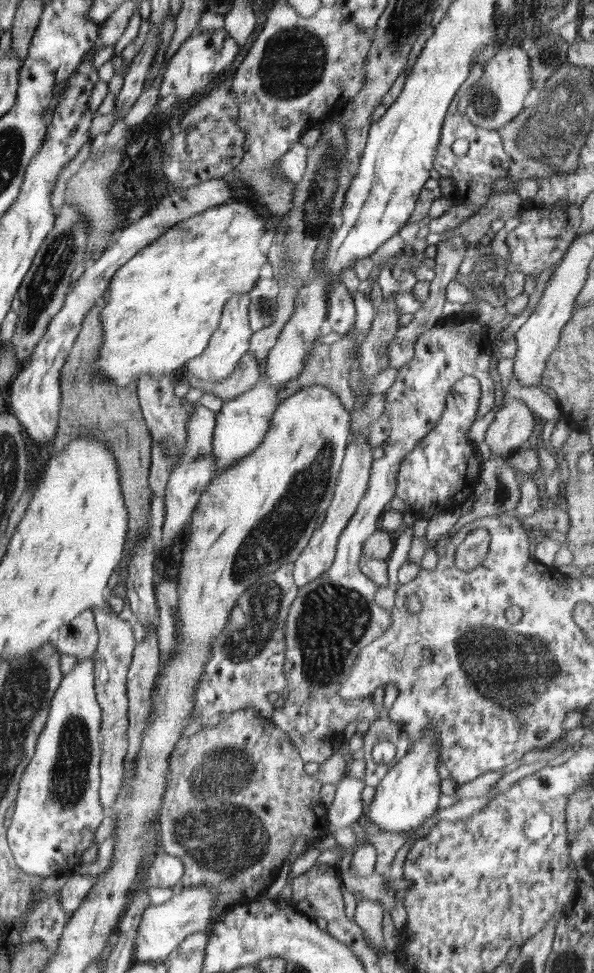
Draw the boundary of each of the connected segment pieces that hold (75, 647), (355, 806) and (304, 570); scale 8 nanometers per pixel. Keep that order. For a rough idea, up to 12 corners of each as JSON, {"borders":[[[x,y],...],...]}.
{"borders":[[[93,609],[62,625],[53,637],[60,654],[78,661],[95,654]],[[347,772],[327,807],[330,833],[362,821],[366,784]],[[369,432],[347,444],[320,528],[293,563],[299,588],[329,571],[368,489]]]}

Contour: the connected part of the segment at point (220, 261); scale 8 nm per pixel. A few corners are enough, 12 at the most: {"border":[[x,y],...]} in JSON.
{"border":[[258,207],[171,226],[109,281],[93,375],[176,375],[267,256]]}

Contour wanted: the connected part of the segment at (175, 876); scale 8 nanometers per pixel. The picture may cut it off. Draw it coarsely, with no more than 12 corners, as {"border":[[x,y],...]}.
{"border":[[159,848],[147,872],[151,886],[172,888],[184,865]]}

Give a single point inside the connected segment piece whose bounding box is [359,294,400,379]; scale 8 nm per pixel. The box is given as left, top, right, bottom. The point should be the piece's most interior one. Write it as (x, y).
(374, 358)

